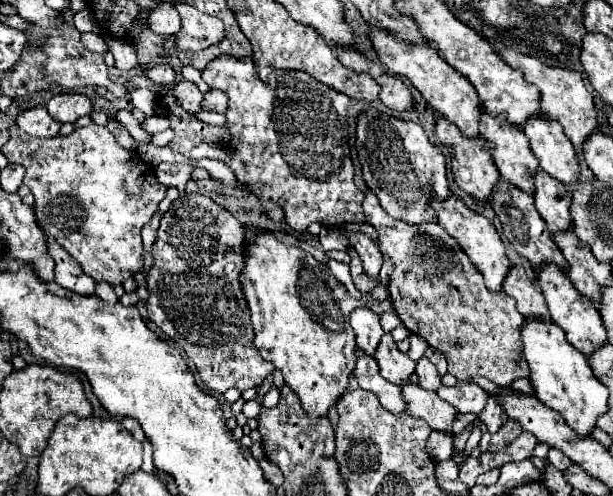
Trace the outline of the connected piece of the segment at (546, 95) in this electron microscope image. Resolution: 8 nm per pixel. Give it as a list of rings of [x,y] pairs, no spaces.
[[[500,47],[500,49],[496,49],[496,53],[504,59],[504,63],[508,63],[510,67],[522,71],[524,73],[524,79],[528,79],[530,83],[534,83],[540,89],[540,109],[542,109],[542,115],[558,121],[564,127],[566,137],[578,149],[586,141],[586,137],[596,129],[596,107],[594,107],[594,99],[592,99],[592,93],[586,91],[584,81],[582,81],[582,75],[578,71],[572,71],[572,69],[548,67],[538,57],[522,55],[514,47]]]

